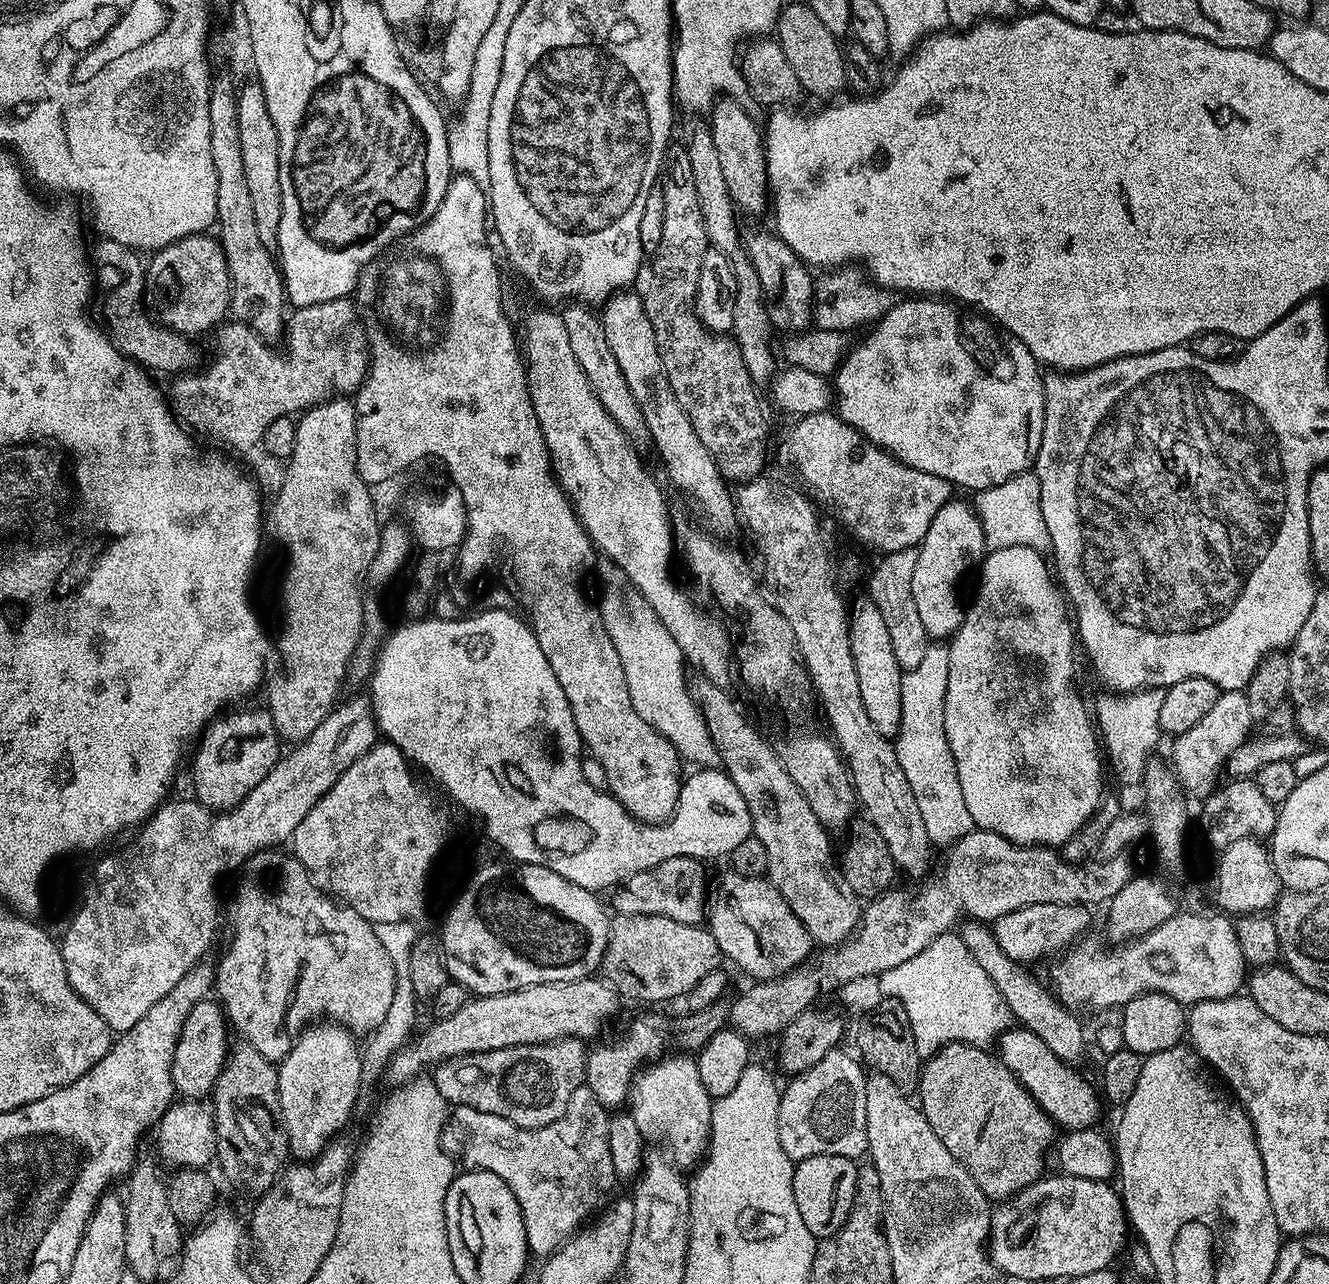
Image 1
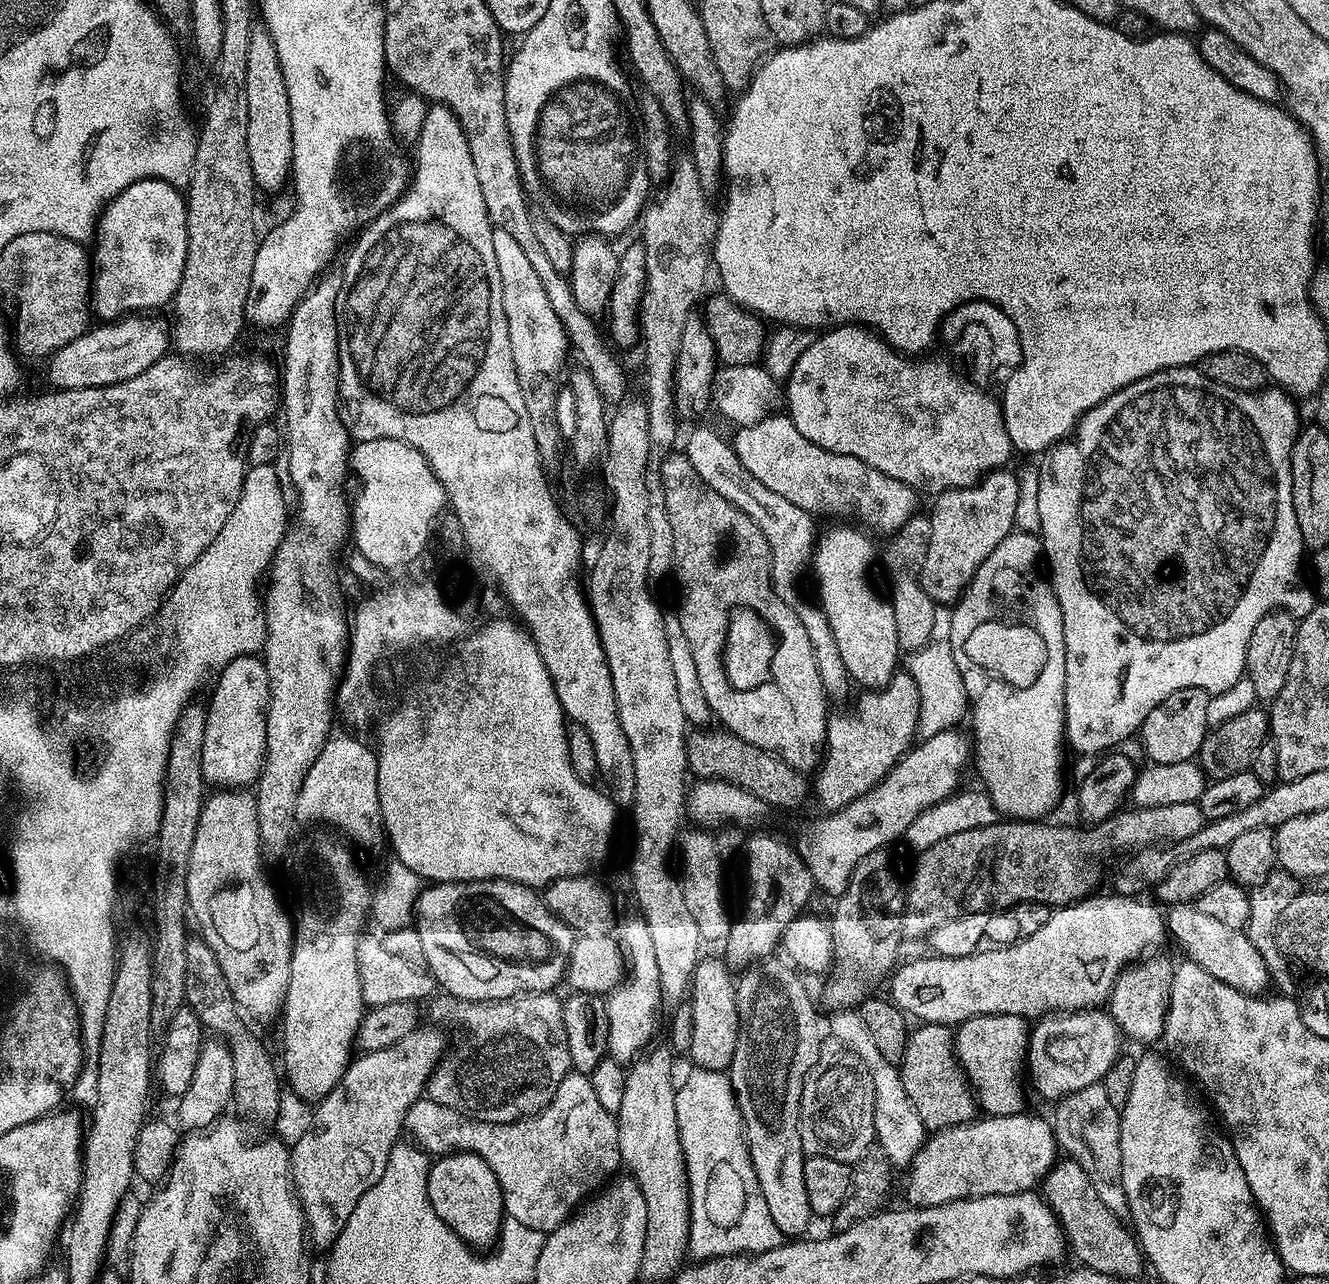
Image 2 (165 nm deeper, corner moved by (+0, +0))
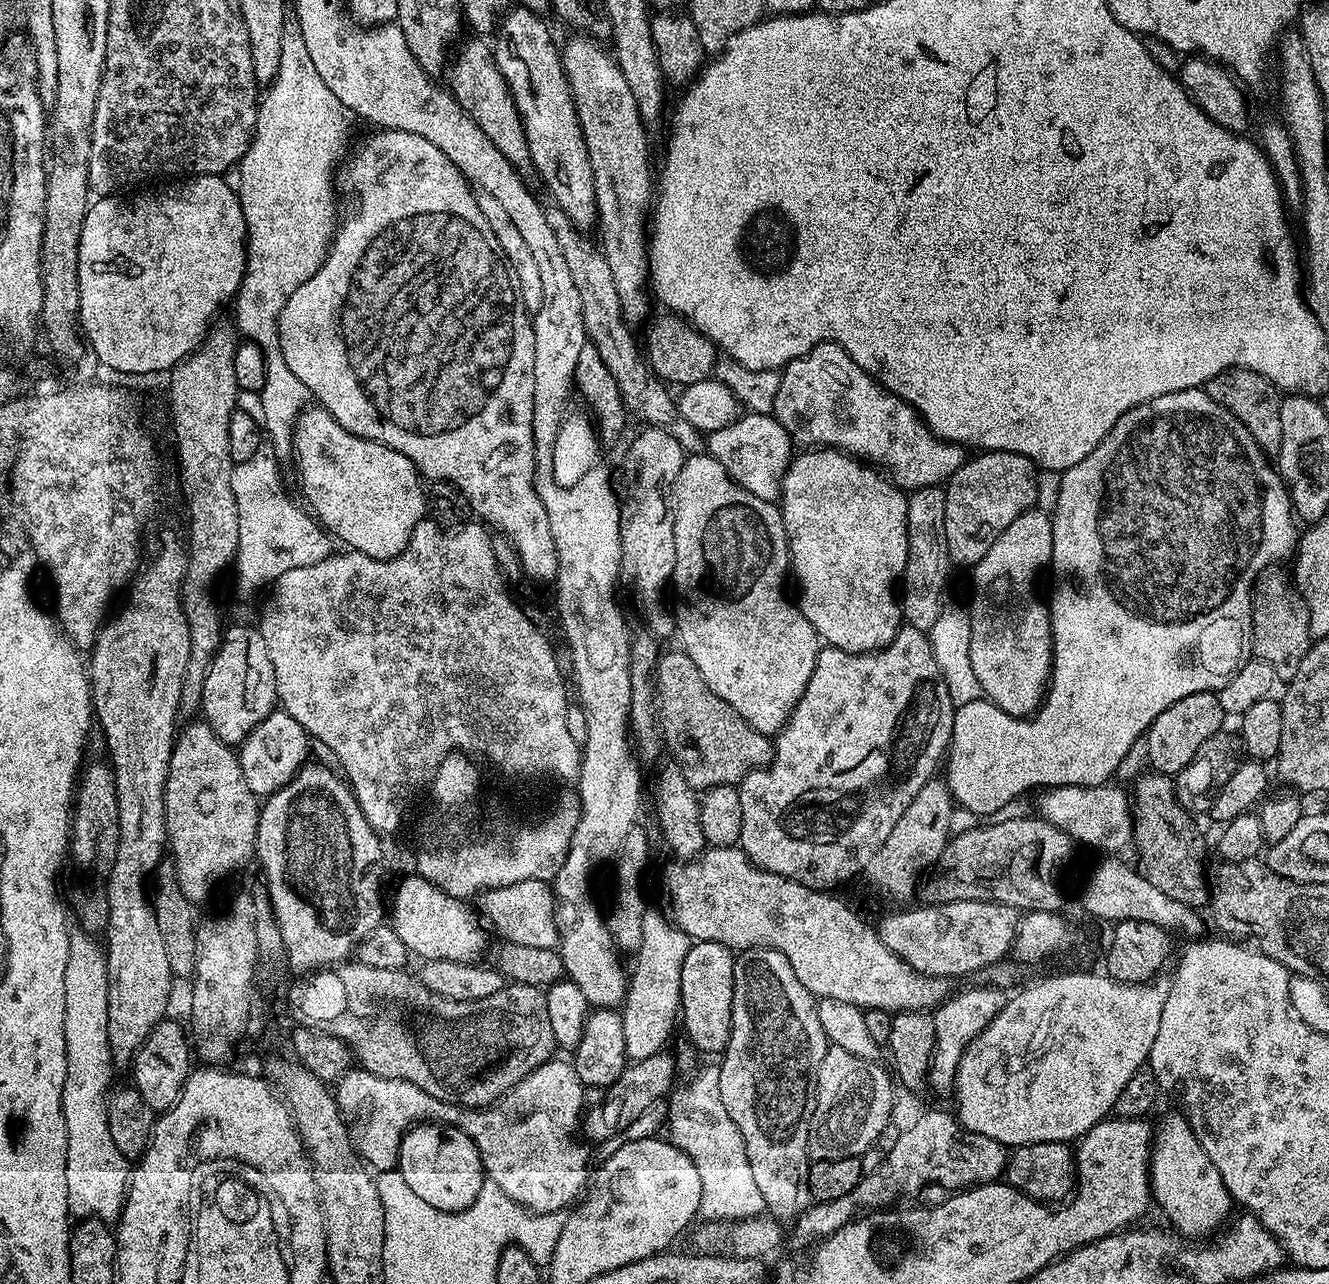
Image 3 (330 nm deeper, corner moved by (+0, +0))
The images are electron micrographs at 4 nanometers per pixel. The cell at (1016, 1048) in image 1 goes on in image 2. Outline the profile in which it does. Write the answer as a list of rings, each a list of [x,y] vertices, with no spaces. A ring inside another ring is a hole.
[[[990,1014],[964,1020],[955,1029],[956,1061],[974,1089],[981,1109],[988,1116],[1015,1116],[1023,1113],[1024,1092],[1020,1089],[1020,1072],[1026,1068],[1030,1024],[1014,1014]]]

